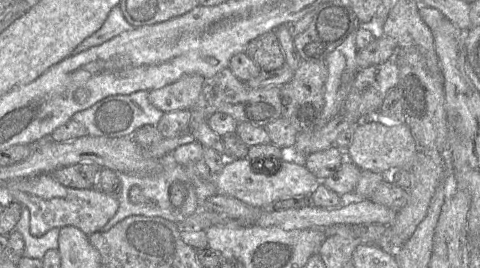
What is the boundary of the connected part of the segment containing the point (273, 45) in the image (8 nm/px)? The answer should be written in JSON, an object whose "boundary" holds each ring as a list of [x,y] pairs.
{"boundary":[[[268,31],[253,39],[245,51],[261,70],[270,71],[285,64],[285,56],[276,31]]]}

